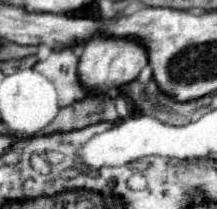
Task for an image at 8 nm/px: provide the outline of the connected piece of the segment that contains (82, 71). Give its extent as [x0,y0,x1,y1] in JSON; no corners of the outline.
[78,33,148,95]

